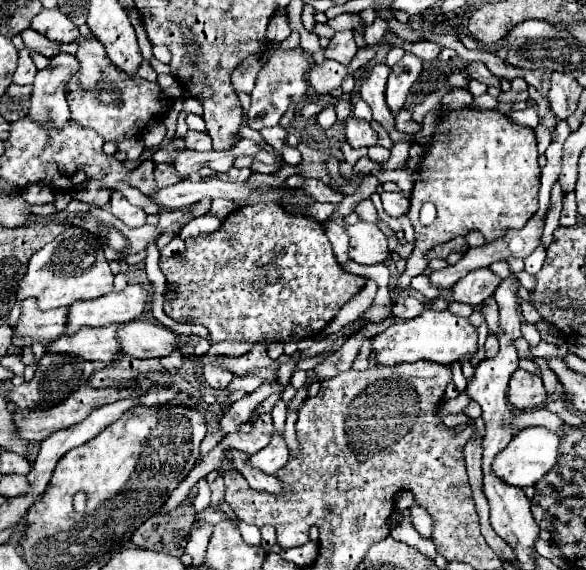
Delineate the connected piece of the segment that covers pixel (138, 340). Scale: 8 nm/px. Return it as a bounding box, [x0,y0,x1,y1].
[119,320,185,358]

